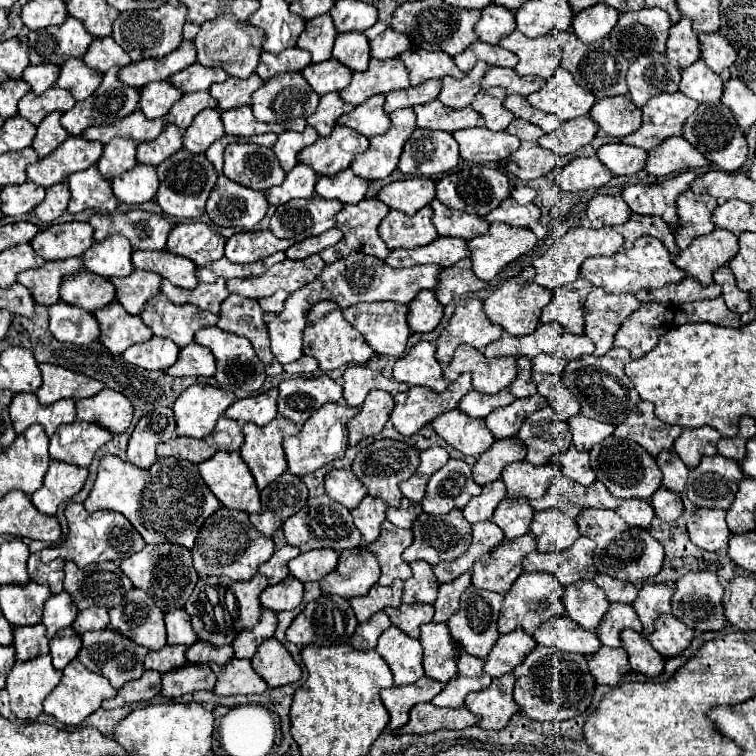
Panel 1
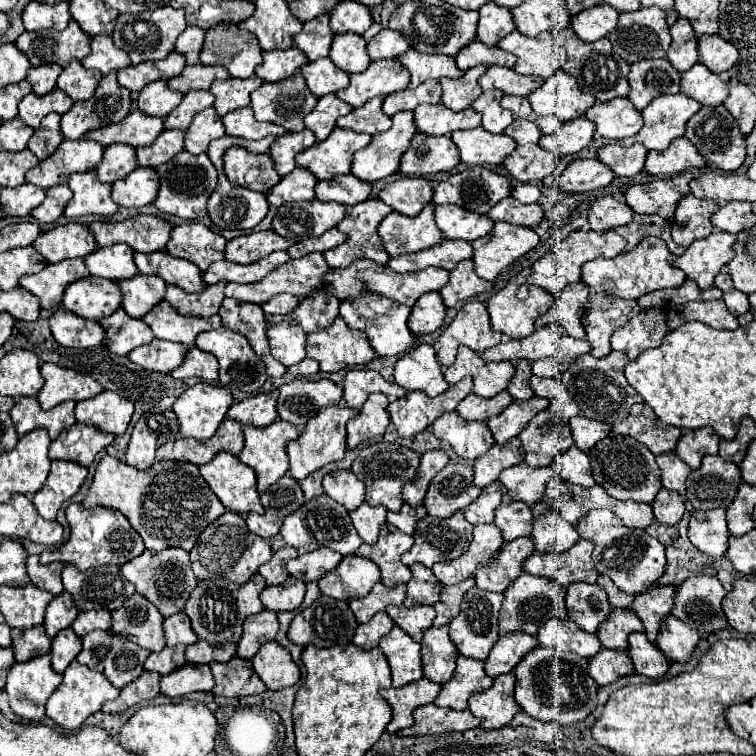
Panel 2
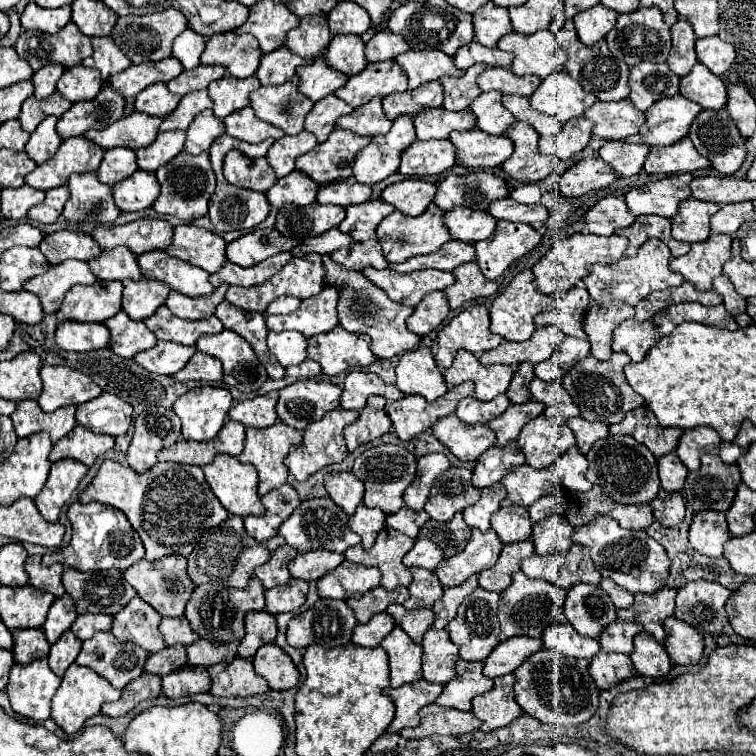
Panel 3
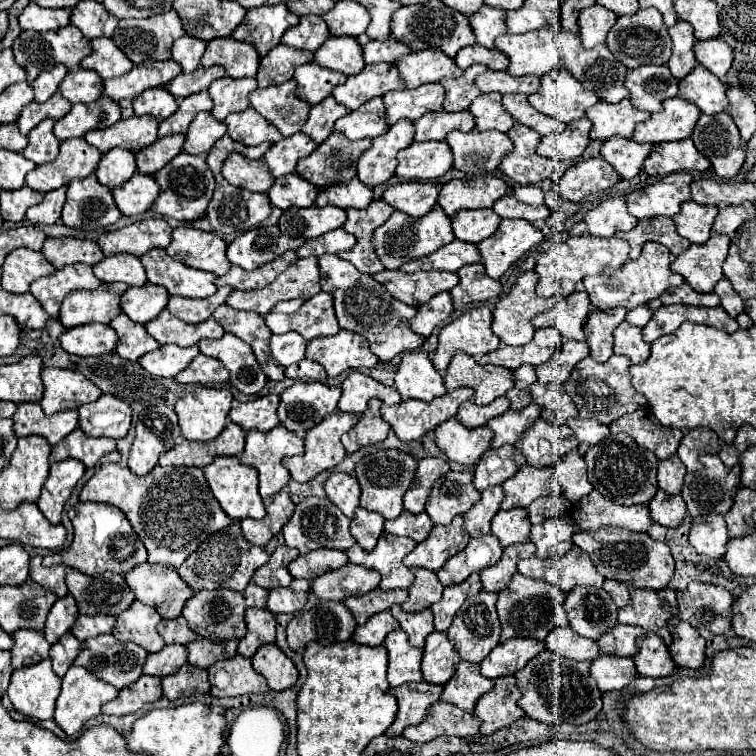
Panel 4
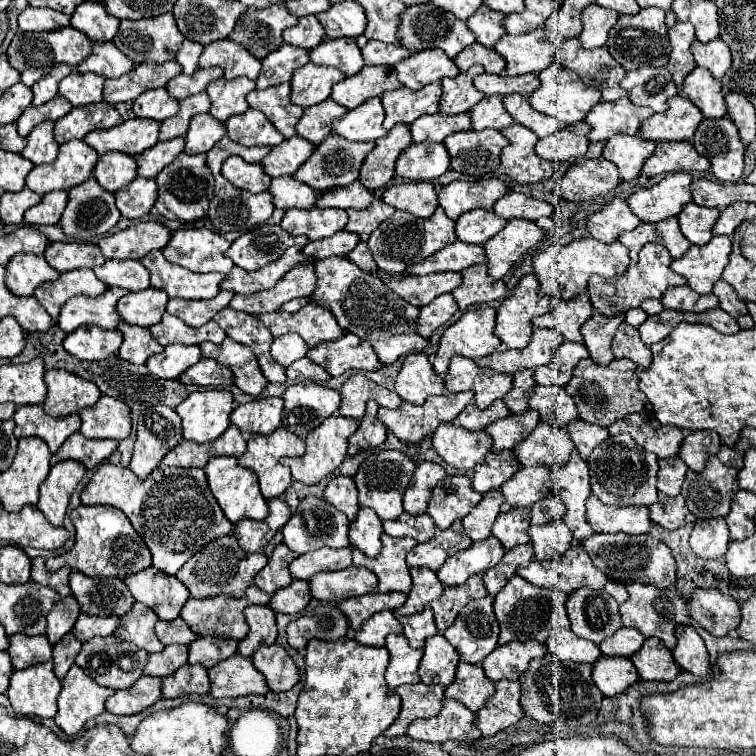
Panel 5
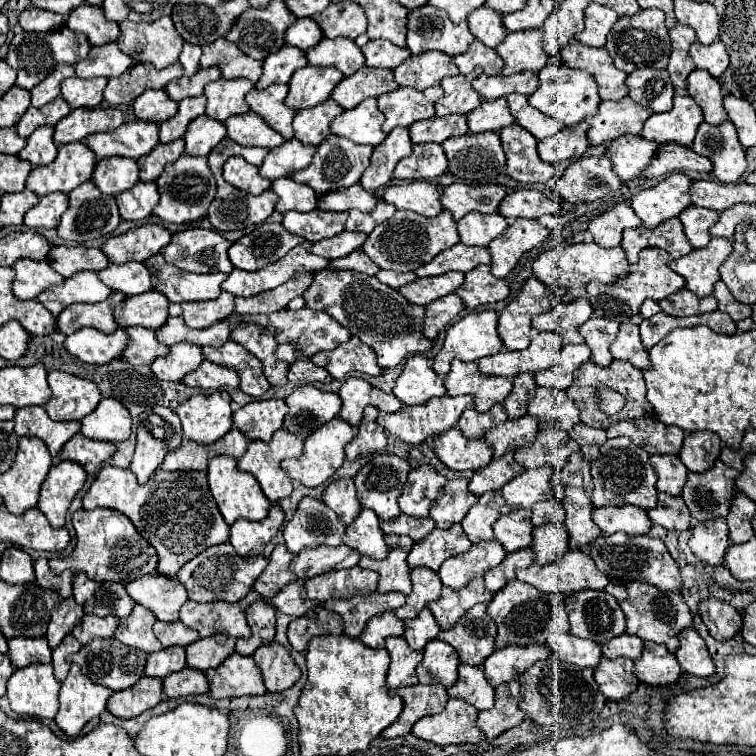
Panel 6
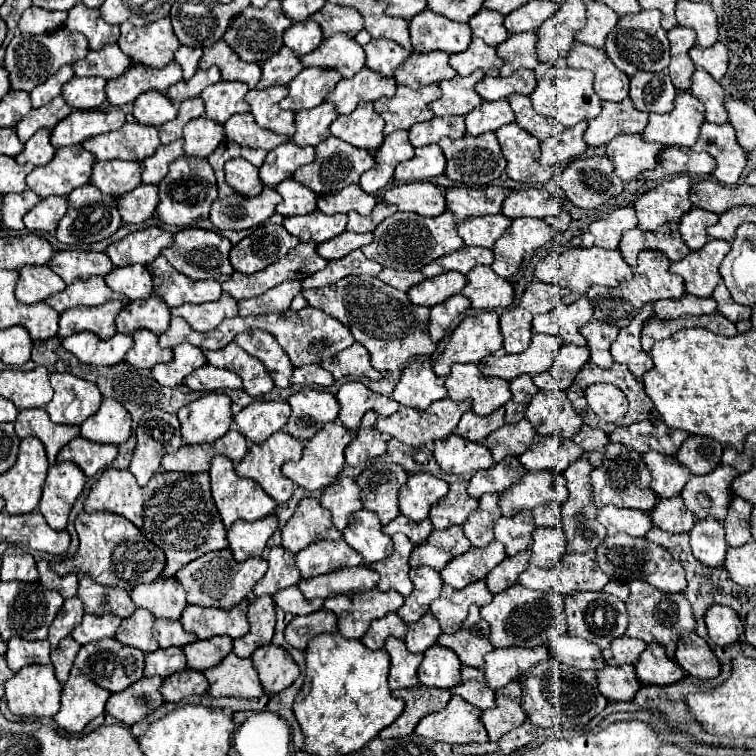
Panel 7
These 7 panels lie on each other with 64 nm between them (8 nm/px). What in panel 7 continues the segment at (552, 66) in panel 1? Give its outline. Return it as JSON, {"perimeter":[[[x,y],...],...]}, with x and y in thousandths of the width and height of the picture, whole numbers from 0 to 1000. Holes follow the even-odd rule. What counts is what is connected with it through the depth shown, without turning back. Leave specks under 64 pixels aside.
{"perimeter":[[[706,42],[677,45],[669,56],[664,56],[656,63],[659,74],[667,79],[661,101],[675,101],[688,90],[706,93],[714,85],[709,74],[709,56],[712,56],[712,48]]]}

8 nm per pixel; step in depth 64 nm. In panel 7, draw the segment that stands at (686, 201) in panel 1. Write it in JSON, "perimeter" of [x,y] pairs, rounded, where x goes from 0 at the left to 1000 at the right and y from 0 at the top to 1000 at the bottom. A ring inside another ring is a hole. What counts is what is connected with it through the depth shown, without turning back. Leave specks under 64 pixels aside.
{"perimeter":[[[915,275],[899,291],[902,317],[907,320],[907,325],[913,331],[923,331],[926,325],[931,325],[937,320],[934,302],[947,296],[947,294],[950,294],[950,283],[942,283],[942,280],[929,278],[929,275]]]}

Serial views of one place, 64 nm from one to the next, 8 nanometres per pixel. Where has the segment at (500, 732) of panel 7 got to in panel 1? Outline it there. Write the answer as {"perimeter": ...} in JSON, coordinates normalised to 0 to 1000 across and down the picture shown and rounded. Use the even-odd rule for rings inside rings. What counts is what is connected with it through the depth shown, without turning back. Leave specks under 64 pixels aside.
{"perimeter":[[[667,892],[661,897],[651,897],[651,905],[643,913],[616,921],[616,934],[624,939],[635,952],[632,960],[640,966],[664,966],[675,947],[685,939],[680,923],[680,894]]]}

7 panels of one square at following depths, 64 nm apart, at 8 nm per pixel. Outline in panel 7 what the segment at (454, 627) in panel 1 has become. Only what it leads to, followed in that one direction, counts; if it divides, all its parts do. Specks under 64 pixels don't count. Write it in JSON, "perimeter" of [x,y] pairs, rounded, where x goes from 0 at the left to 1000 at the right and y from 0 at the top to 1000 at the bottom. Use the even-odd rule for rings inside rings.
{"perimeter":[[[624,802],[619,817],[601,839],[585,839],[582,854],[598,857],[614,881],[638,881],[640,868],[653,860],[648,852],[648,825],[635,815],[635,802]]]}

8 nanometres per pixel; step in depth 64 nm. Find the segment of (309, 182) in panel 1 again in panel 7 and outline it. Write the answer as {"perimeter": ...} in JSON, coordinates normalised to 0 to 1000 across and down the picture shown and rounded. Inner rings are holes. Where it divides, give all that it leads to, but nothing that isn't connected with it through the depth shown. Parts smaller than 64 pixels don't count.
{"perimeter":[[[386,235],[370,241],[365,246],[365,254],[373,259],[373,267],[365,275],[365,280],[370,280],[373,286],[410,283],[418,278],[418,257]]]}

